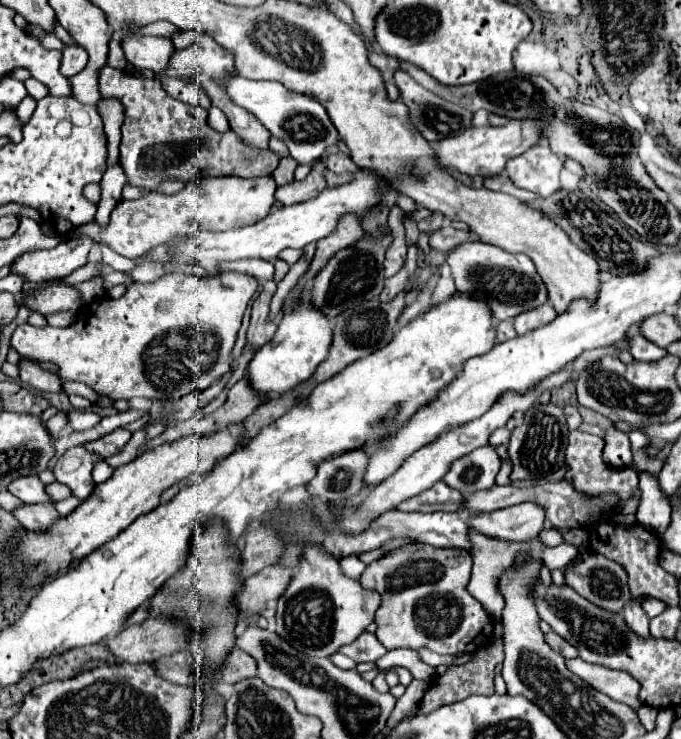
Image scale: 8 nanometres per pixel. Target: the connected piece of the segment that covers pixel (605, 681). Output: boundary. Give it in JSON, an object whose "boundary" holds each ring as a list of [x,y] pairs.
{"boundary":[[[580,658],[574,660],[566,660],[566,666],[580,676],[584,682],[588,682],[592,688],[596,688],[598,692],[610,696],[616,702],[622,702],[626,706],[630,706],[632,710],[638,710],[642,706],[638,692],[640,692],[640,684],[628,676],[628,672],[620,672],[620,670],[610,670],[598,664],[590,664],[584,662]]]}

